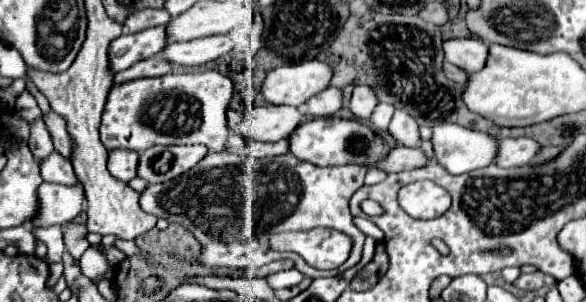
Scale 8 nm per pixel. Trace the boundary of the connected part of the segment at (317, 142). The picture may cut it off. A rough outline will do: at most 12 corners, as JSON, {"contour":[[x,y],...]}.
{"contour":[[337,117],[303,121],[289,137],[299,161],[373,167],[375,131]]}

